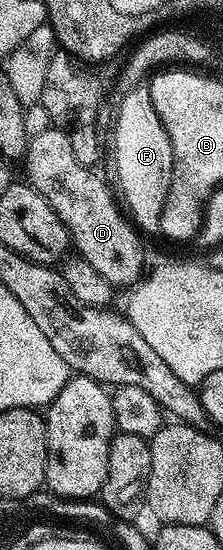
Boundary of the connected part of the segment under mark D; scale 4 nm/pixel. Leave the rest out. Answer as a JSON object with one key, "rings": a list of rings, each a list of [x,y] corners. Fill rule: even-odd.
{"rings":[[[58,127],[41,131],[41,135],[28,140],[26,161],[29,183],[46,199],[49,207],[57,211],[71,235],[78,256],[85,258],[89,267],[93,267],[93,271],[97,271],[97,275],[101,275],[113,287],[134,286],[144,272],[140,234],[121,208],[117,197],[115,202],[110,187],[94,173],[96,170],[77,163],[71,134]]]}

